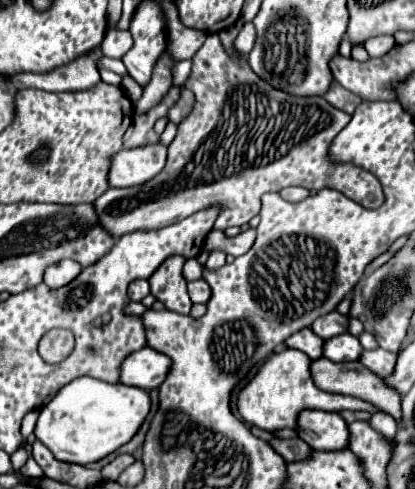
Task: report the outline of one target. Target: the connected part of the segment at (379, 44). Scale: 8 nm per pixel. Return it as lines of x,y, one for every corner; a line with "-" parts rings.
382,35
366,41
364,48
371,58
381,57
389,52
395,45
395,38
390,35

